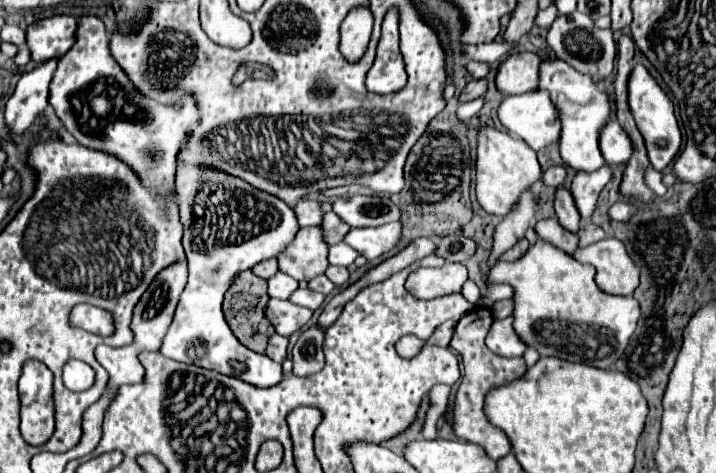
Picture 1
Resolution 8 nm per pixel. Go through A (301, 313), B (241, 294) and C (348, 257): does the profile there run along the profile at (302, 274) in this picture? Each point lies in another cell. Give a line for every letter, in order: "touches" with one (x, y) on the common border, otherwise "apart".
A: apart
B: apart
C: touches (327, 254)

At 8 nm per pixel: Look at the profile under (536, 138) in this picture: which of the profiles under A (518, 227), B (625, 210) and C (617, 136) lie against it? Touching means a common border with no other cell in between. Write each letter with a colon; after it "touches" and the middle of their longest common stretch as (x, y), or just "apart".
A: apart
B: apart
C: apart

